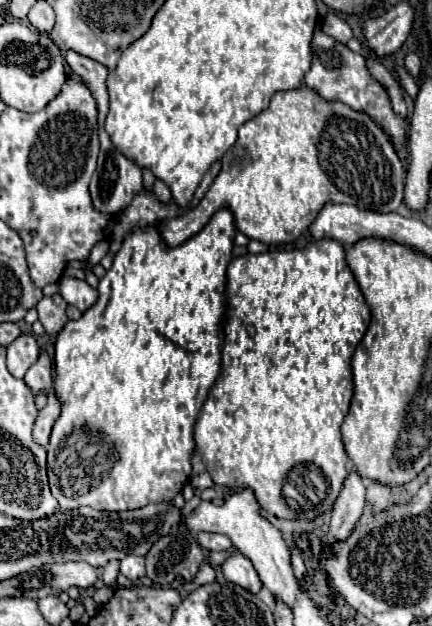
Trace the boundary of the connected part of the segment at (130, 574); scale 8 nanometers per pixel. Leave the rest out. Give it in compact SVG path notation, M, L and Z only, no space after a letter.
M127 556L121 560L121 574L131 582L137 582L145 576L145 558L143 556Z

